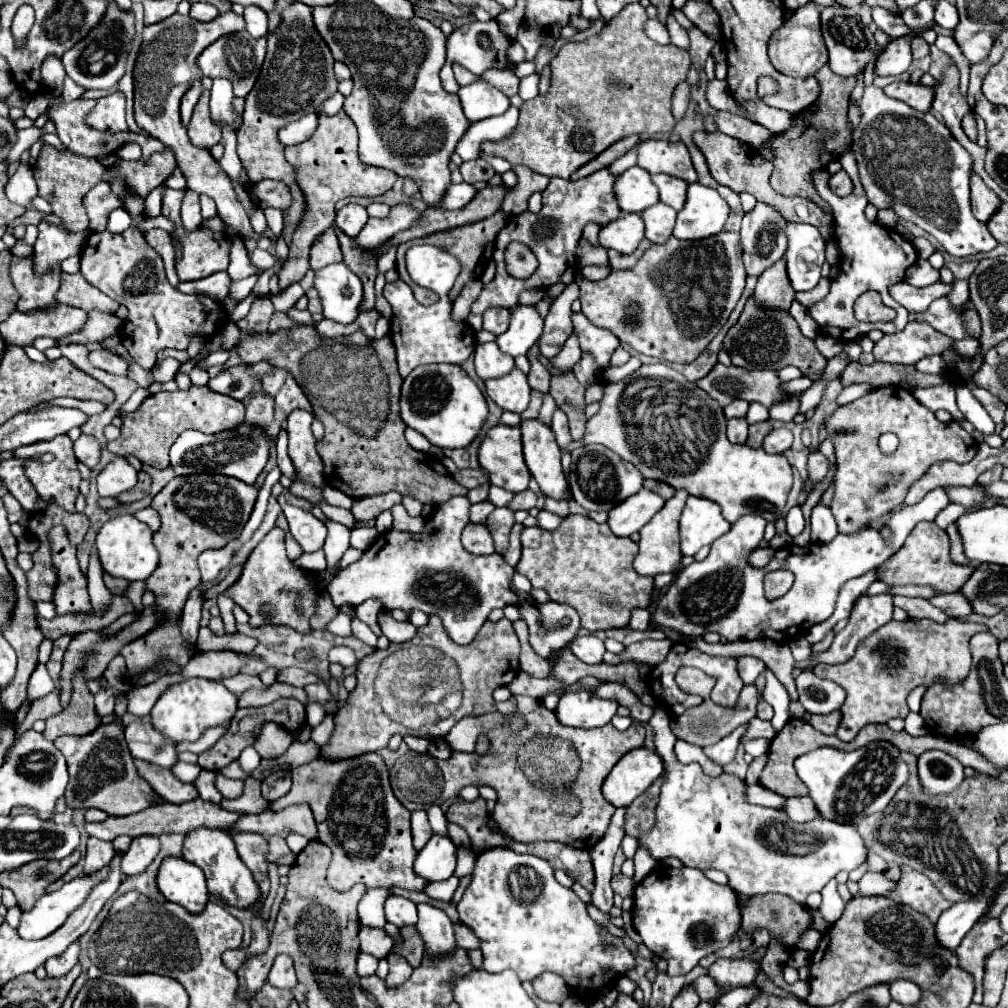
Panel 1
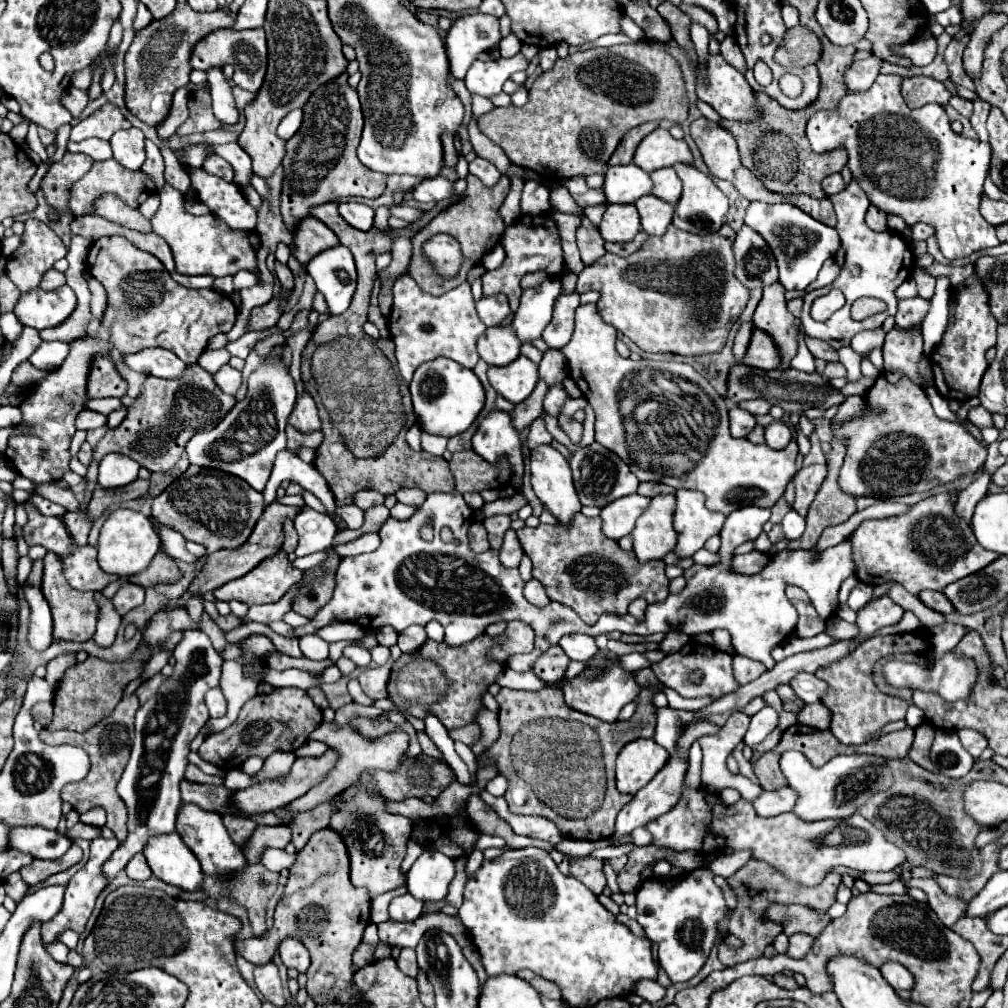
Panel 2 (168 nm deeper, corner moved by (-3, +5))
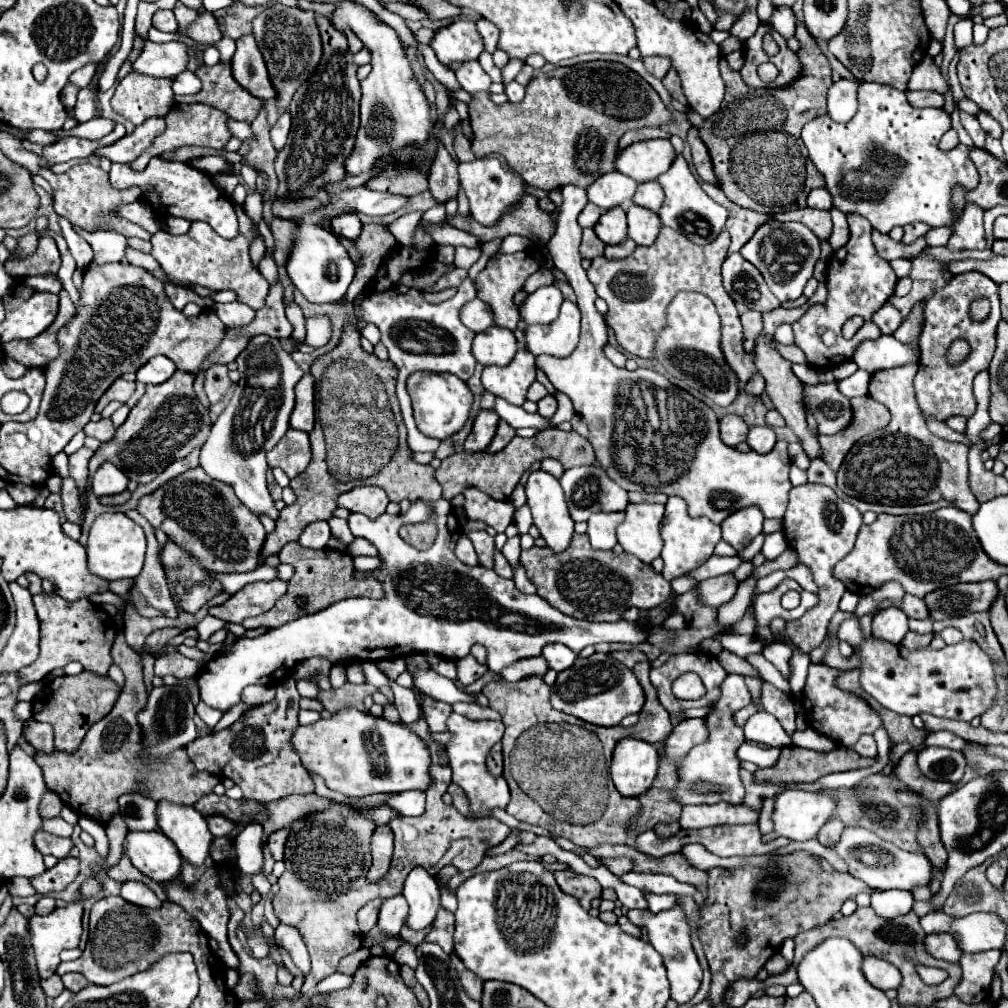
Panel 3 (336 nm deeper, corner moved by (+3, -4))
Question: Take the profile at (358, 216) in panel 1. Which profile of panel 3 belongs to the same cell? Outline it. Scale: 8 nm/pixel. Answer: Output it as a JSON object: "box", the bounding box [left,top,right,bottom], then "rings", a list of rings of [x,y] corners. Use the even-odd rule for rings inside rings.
{"box":[332,214,362,240],"rings":[[[340,214],[340,216],[332,218],[332,230],[338,236],[344,236],[348,240],[356,240],[362,232],[362,222],[356,214]]]}

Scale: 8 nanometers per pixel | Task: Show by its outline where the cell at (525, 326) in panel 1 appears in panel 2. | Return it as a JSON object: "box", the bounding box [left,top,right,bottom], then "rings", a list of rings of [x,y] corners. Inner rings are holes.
{"box":[512,277,562,343],"rings":[[[546,277],[538,287],[526,289],[520,299],[520,307],[514,313],[512,327],[516,329],[518,337],[528,343],[542,335],[544,327],[552,319],[554,303],[562,295],[562,279],[560,277]]]}

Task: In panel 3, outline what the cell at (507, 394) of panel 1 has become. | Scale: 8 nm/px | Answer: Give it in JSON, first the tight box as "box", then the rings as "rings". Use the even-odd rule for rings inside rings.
{"box":[482,348,536,406],"rings":[[[520,348],[516,352],[514,360],[508,366],[504,366],[504,368],[488,366],[482,372],[484,388],[514,406],[524,404],[526,392],[528,392],[530,384],[534,382],[534,378],[536,378],[534,356],[524,348]]]}

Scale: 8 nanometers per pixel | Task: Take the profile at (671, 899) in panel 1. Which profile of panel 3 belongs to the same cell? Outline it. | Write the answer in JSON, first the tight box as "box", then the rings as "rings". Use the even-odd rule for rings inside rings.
{"box":[628,906,702,1004],"rings":[[[674,906],[672,910],[652,914],[650,910],[630,910],[628,920],[642,928],[648,936],[648,942],[654,946],[654,950],[662,956],[664,966],[668,970],[668,980],[670,980],[670,996],[678,1002],[684,1004],[694,998],[700,982],[702,982],[702,968],[696,958],[696,952],[692,948],[692,938],[690,938],[690,924],[686,920],[684,908]]]}

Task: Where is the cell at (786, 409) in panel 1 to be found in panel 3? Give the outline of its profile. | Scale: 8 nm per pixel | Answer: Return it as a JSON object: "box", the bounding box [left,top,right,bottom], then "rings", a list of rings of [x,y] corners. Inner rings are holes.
{"box":[536,184,792,524],"rings":[[[572,184],[562,186],[562,196],[564,202],[558,210],[560,218],[556,234],[546,246],[554,266],[568,276],[570,286],[576,292],[578,308],[582,312],[580,344],[568,358],[536,356],[536,366],[546,372],[556,390],[572,400],[576,414],[586,418],[590,428],[588,440],[600,466],[604,466],[608,476],[628,492],[660,490],[668,496],[680,496],[688,502],[688,512],[692,516],[706,516],[716,524],[750,504],[758,506],[764,512],[764,518],[782,518],[792,488],[788,478],[790,456],[786,440],[778,440],[770,454],[758,454],[754,450],[742,454],[720,440],[718,418],[708,404],[674,386],[666,376],[654,370],[638,368],[628,372],[626,368],[616,368],[604,356],[604,316],[594,306],[596,292],[586,270],[580,266],[582,258],[578,254],[582,228],[576,218],[584,210],[588,196],[584,188]],[[630,384],[650,384],[652,398],[640,408],[626,408],[626,388],[630,388]],[[664,466],[672,466],[674,472],[670,474]]]}

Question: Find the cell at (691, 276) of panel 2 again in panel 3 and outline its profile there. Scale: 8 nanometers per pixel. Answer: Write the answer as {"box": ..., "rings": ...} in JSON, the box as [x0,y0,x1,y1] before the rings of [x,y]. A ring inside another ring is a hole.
{"box":[588,228,756,384],"rings":[[[662,228],[652,246],[638,246],[634,254],[630,254],[624,260],[608,260],[604,256],[594,258],[588,270],[588,280],[594,284],[596,294],[608,304],[608,314],[604,316],[604,320],[606,326],[614,330],[618,344],[632,356],[652,358],[658,334],[664,330],[668,318],[666,310],[672,298],[678,292],[698,292],[714,302],[722,322],[720,350],[728,366],[738,376],[738,380],[746,384],[748,378],[752,378],[752,374],[756,372],[756,366],[754,354],[746,354],[742,348],[742,324],[736,304],[722,288],[720,266],[728,256],[728,246],[730,246],[728,230],[722,230],[712,244],[696,246],[680,232]]]}

